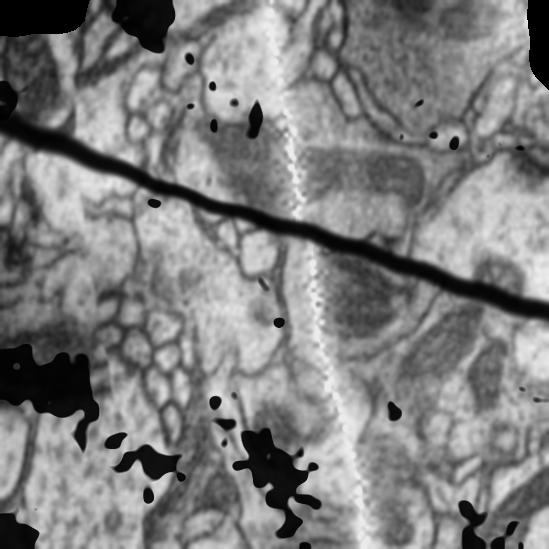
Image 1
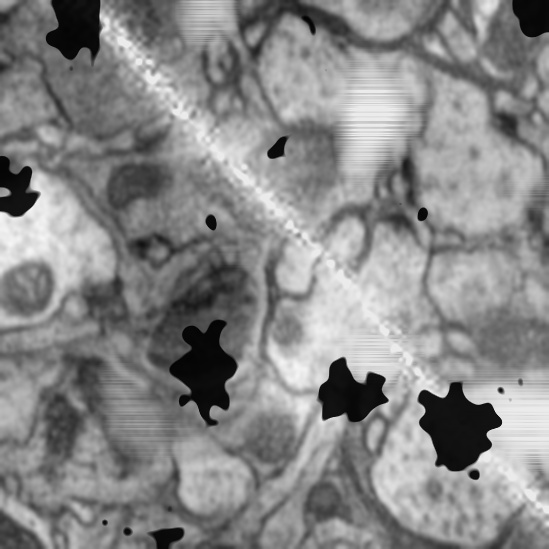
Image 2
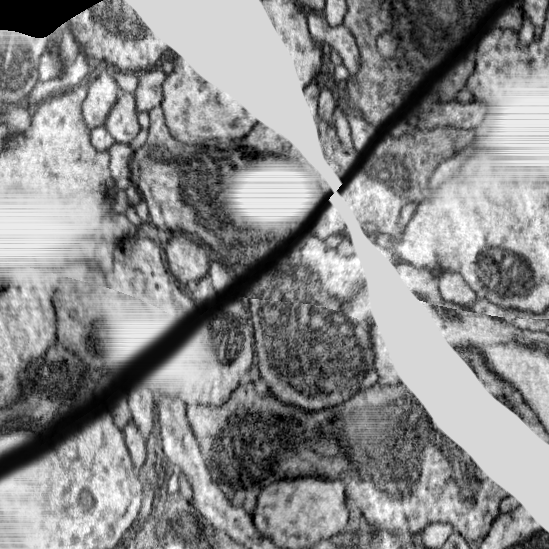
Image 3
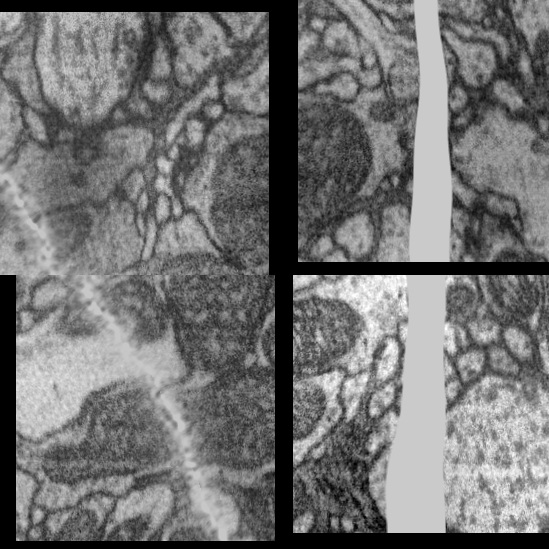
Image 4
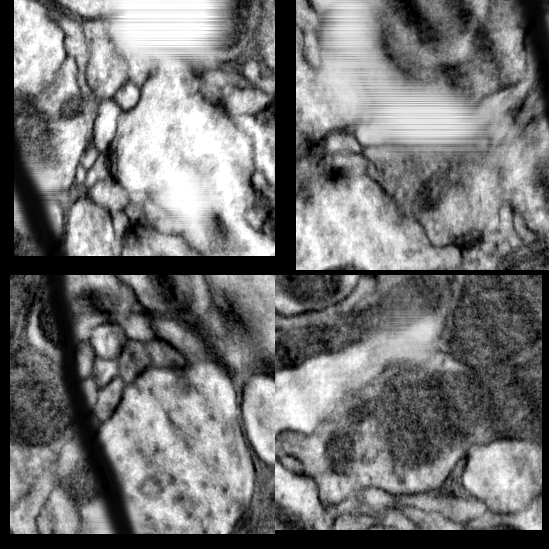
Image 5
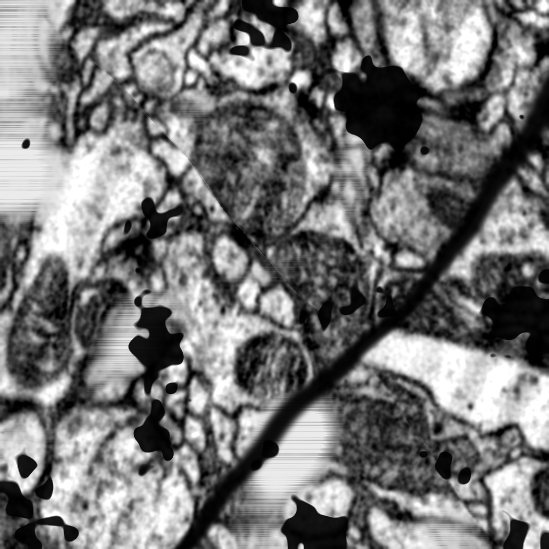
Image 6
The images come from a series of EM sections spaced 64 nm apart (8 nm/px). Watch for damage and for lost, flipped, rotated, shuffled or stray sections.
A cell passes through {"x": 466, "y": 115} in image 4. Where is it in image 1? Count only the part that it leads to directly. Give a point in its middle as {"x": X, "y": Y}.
{"x": 156, "y": 144}

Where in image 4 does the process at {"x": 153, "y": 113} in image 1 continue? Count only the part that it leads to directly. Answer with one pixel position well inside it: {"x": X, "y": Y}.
{"x": 405, "y": 68}

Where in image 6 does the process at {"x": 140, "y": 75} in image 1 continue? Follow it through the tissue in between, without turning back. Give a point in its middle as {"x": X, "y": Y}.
{"x": 112, "y": 54}

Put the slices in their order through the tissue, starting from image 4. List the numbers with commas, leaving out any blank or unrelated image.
4, 6, 5, 3, 2, 1

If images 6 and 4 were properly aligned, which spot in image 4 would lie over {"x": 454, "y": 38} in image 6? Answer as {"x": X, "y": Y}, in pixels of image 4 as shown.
{"x": 71, "y": 63}

